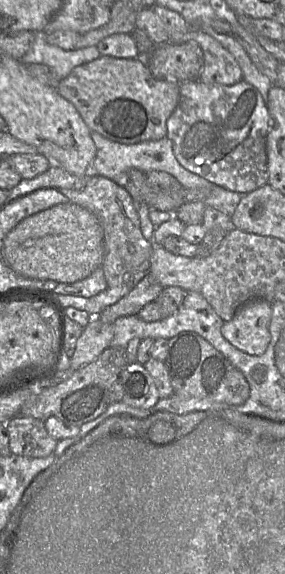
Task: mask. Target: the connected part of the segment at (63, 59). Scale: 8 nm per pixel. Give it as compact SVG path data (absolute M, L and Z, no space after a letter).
M41 31L34 32L34 39L29 50L19 61L24 65L46 65L54 71L58 80L61 80L75 67L89 63L100 56L96 46L66 51L51 45L46 40L46 33Z

